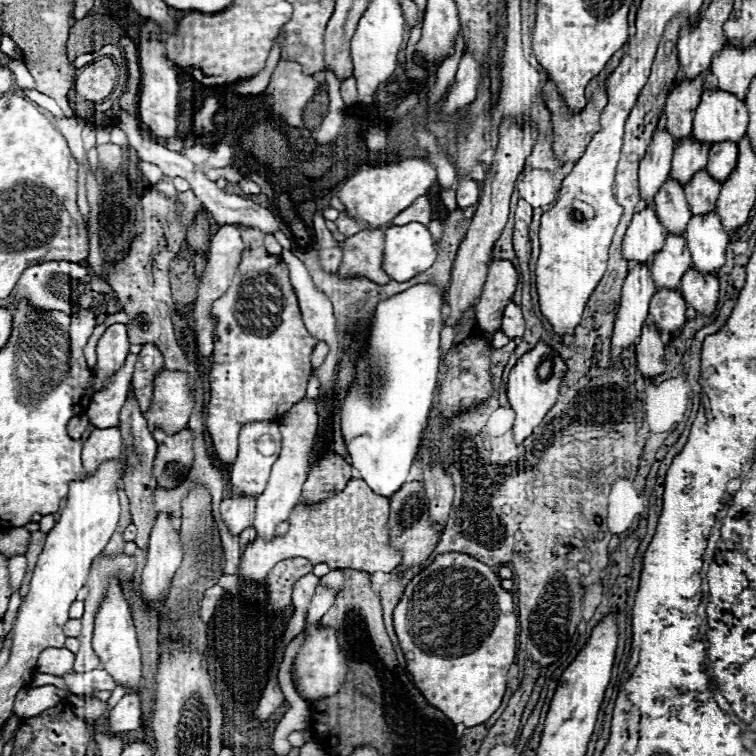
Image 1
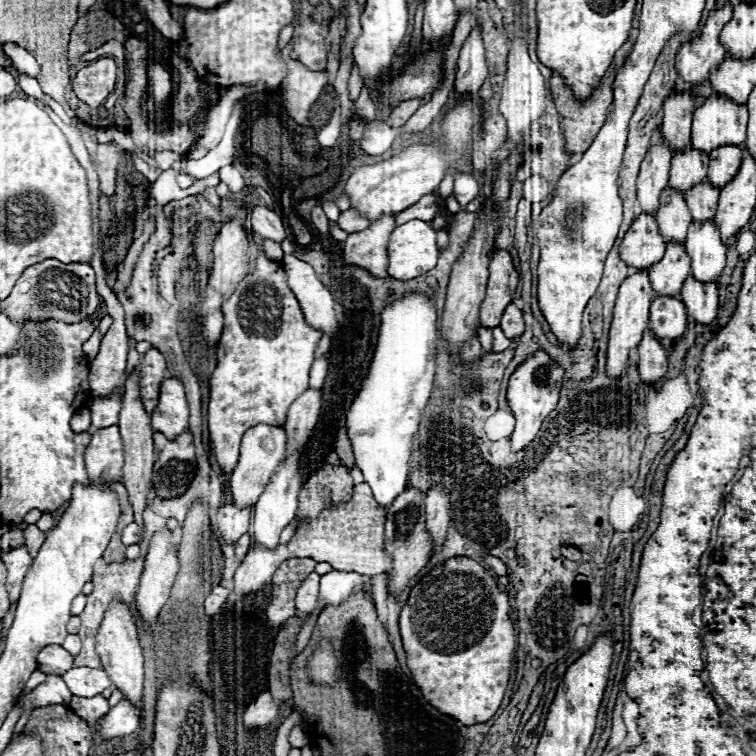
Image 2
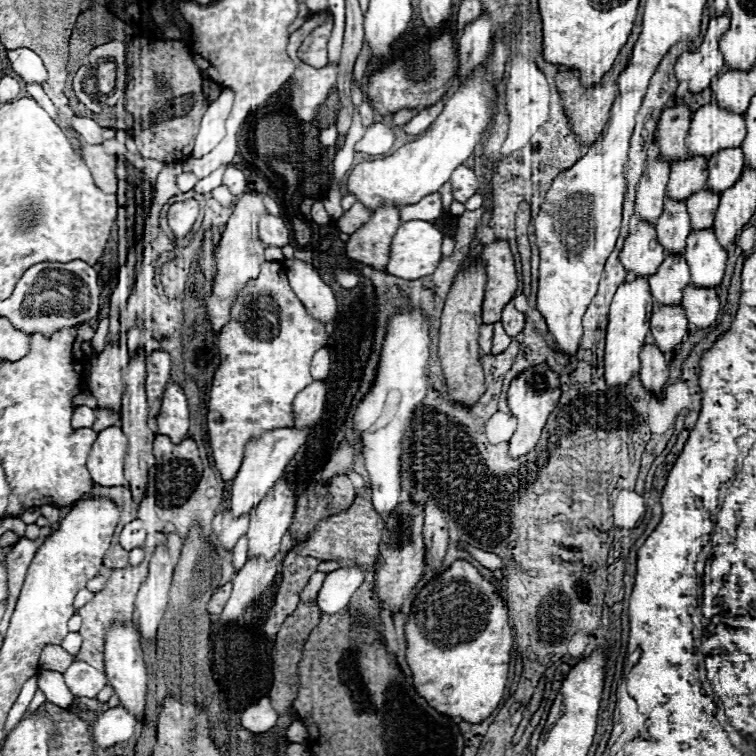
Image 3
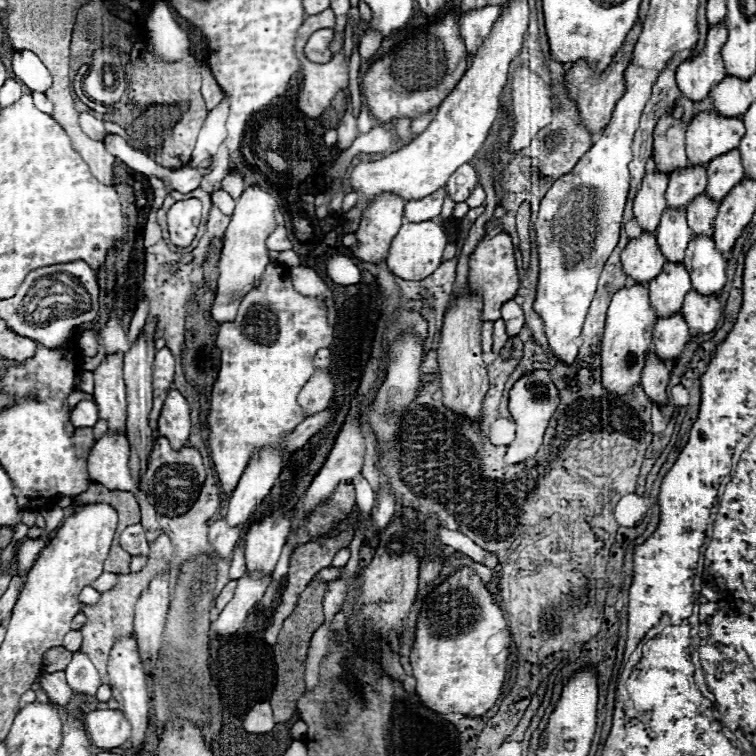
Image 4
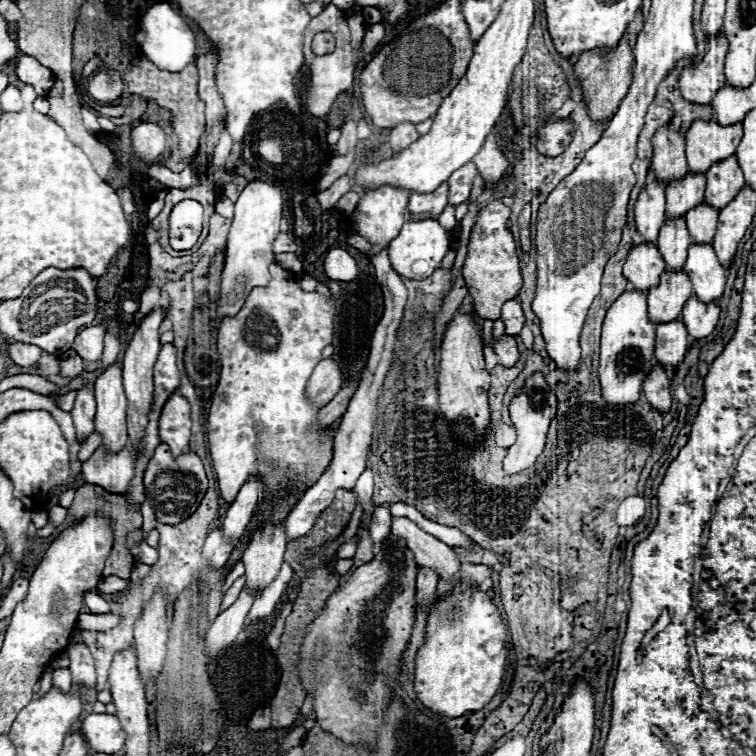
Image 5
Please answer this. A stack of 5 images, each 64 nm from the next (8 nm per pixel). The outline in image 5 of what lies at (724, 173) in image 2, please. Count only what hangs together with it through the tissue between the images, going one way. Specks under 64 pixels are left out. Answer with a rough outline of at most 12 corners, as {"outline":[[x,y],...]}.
{"outline":[[736,156],[706,172],[706,202],[724,208],[744,186]]}

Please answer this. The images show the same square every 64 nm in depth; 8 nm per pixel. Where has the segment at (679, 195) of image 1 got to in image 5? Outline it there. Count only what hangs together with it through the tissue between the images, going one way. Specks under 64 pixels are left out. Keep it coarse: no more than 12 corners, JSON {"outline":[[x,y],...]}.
{"outline":[[666,218],[656,246],[670,270],[682,270],[692,236],[686,220]]}

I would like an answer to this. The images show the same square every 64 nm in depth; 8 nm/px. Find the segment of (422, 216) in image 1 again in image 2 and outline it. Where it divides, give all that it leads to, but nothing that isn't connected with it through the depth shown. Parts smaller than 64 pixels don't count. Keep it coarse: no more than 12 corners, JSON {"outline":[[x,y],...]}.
{"outline":[[422,196],[414,206],[396,214],[396,224],[432,220],[438,196]]}

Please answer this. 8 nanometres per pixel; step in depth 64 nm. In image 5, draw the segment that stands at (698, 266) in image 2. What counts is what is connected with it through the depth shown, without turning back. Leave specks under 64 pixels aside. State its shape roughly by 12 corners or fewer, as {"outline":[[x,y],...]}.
{"outline":[[690,244],[684,272],[702,302],[718,300],[726,268],[712,244]]}

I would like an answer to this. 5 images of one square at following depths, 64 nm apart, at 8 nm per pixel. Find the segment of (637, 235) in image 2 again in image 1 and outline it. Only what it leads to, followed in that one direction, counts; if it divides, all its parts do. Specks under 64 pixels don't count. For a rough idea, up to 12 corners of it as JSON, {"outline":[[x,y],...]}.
{"outline":[[654,208],[632,216],[622,242],[626,260],[652,262],[666,230]]}

